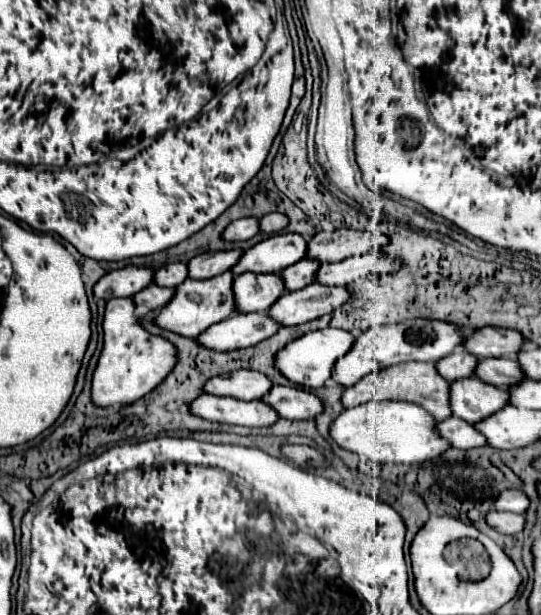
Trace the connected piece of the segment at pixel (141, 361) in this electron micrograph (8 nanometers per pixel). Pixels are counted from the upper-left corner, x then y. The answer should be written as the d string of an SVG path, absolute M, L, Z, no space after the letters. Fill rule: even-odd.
M111 298L103 318L103 350L93 372L91 402L99 408L127 406L151 392L175 366L175 346L161 336L143 330L133 316L135 304L131 298Z

